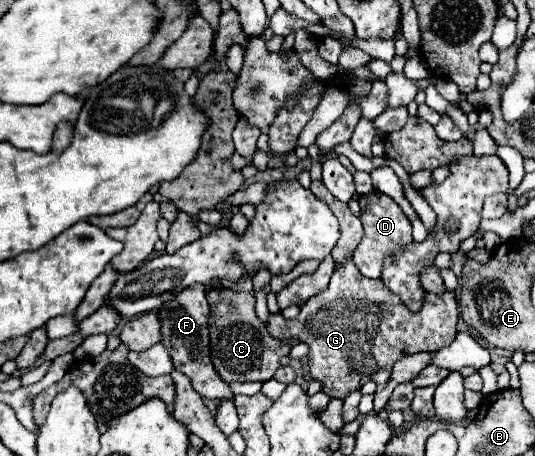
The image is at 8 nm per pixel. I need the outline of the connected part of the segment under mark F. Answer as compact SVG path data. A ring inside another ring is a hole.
M195 284L195 286L189 286L185 290L177 292L177 296L173 296L173 300L169 300L169 304L163 304L157 310L157 316L161 320L161 344L165 344L175 370L183 372L191 380L193 388L203 398L211 398L217 406L223 400L233 398L229 384L225 380L221 380L221 376L217 374L217 370L213 368L213 362L211 362L209 302L205 298L205 286Z

